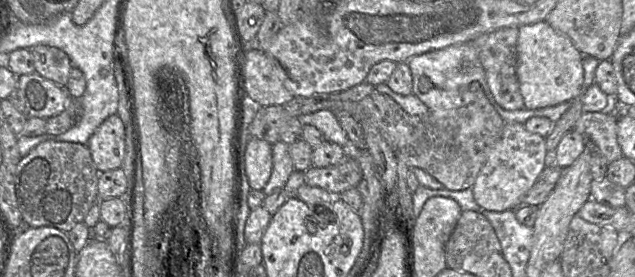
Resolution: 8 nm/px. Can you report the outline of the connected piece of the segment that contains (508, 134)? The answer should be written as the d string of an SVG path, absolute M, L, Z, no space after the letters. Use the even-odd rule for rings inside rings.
M505 123L502 136L492 147L472 186L475 202L489 211L503 212L510 209L515 210L521 205L522 198L530 190L540 173L549 163L551 163L551 154L548 154L546 139L543 136L529 132L524 124Z

